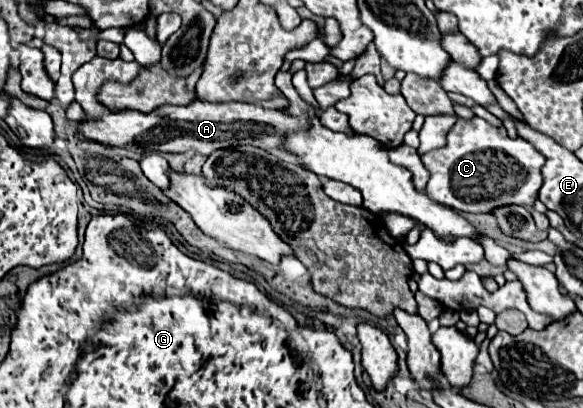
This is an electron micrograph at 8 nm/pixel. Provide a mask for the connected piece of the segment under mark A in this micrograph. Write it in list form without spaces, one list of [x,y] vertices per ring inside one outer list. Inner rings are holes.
[[[94,57],[92,61],[84,63],[72,77],[74,89],[76,89],[76,101],[86,109],[86,115],[90,121],[82,121],[80,129],[82,135],[86,135],[92,141],[112,145],[112,147],[124,147],[134,153],[148,153],[148,151],[160,151],[160,153],[182,153],[182,151],[196,151],[202,155],[210,155],[218,149],[234,149],[240,145],[254,145],[260,149],[274,149],[282,145],[282,137],[288,131],[298,131],[308,125],[310,117],[314,115],[314,109],[310,109],[298,95],[292,85],[292,73],[280,71],[276,75],[276,87],[280,93],[290,101],[288,115],[282,111],[268,111],[260,105],[252,103],[202,103],[194,101],[194,105],[188,107],[172,107],[166,105],[166,109],[156,109],[154,113],[106,113],[102,105],[98,105],[98,89],[104,81],[120,81],[130,83],[138,75],[140,65],[136,61],[122,61],[122,59],[102,59]]]

